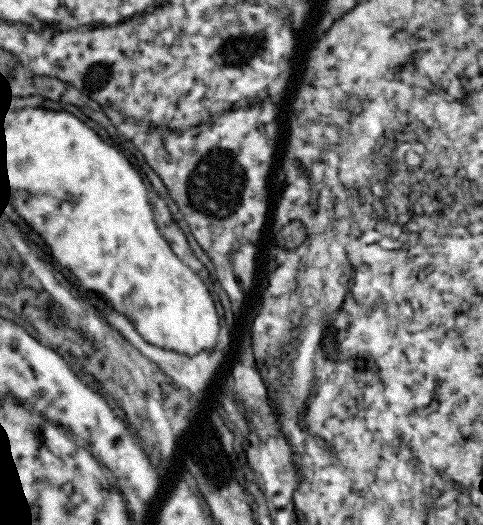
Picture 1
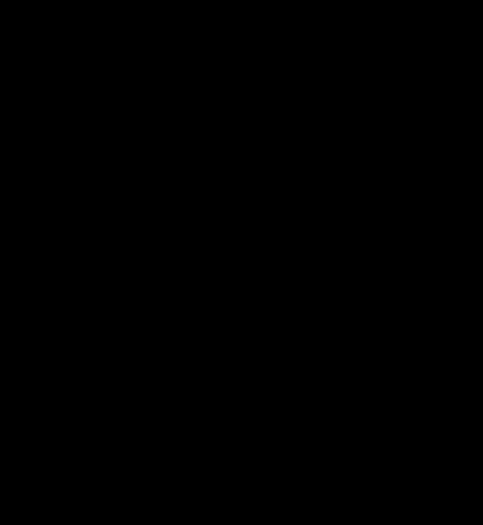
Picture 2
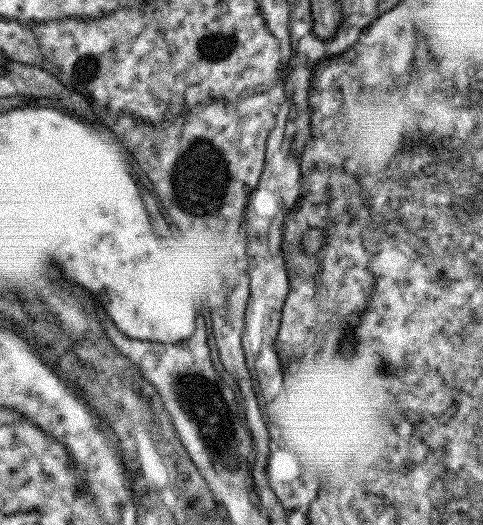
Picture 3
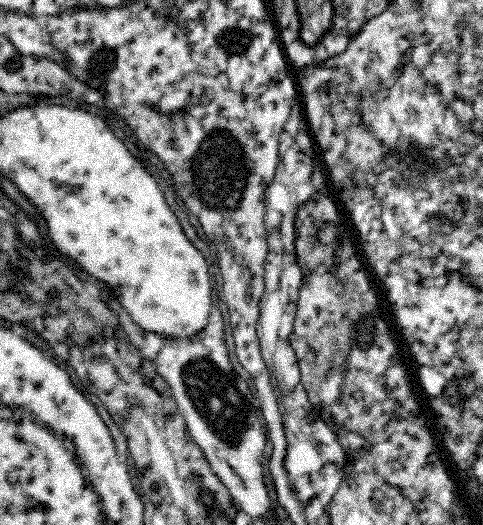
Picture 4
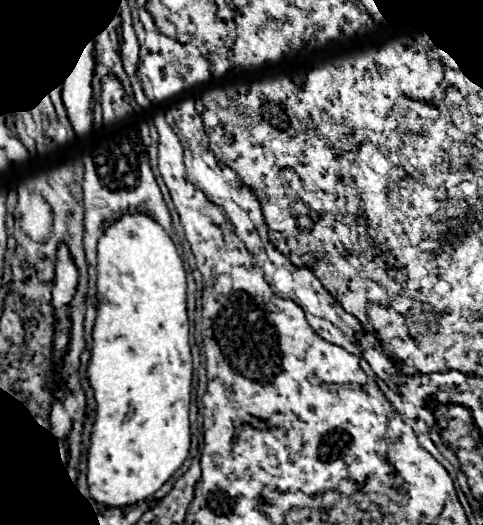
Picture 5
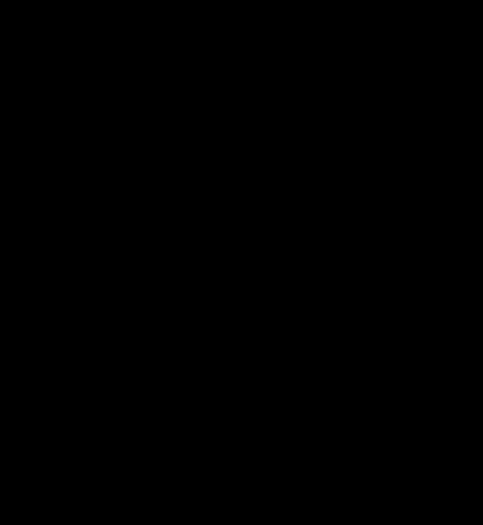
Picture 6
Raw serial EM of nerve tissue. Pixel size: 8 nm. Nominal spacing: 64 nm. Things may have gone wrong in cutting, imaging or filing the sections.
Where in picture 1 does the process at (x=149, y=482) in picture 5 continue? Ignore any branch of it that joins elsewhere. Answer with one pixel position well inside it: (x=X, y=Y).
(x=83, y=198)

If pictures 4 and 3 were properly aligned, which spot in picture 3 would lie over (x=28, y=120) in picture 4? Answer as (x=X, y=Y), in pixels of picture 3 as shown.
(x=20, y=123)

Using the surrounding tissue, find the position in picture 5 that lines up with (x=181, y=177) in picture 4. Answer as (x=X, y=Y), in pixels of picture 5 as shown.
(x=212, y=359)

